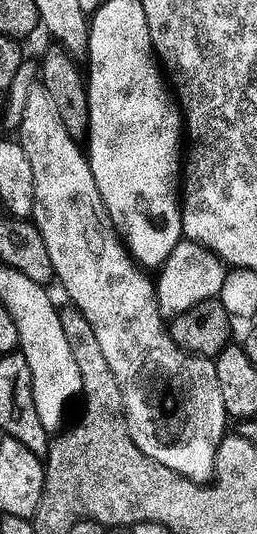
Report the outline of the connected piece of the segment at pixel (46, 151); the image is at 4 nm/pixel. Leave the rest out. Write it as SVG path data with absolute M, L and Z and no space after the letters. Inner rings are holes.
M36 84L29 92L25 116L17 129L17 140L25 148L29 165L33 168L33 184L37 188L33 215L35 227L45 240L56 279L60 283L63 281L67 289L66 297L79 307L79 313L95 329L97 340L109 360L109 368L113 368L117 376L125 404L129 436L137 448L141 448L141 452L153 460L173 468L191 482L210 483L215 474L215 461L219 458L219 445L228 433L229 423L214 361L207 356L192 356L176 346L165 326L155 319L156 283L146 278L148 275L131 257L114 219L101 199L84 147L80 143L78 146L76 135L65 128L65 120L61 120L61 112L53 96L42 84Z

